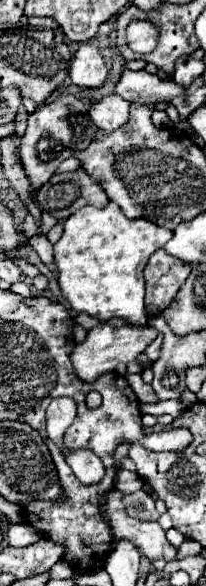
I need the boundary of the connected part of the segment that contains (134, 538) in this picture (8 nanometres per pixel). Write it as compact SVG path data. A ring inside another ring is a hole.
M116 489L106 499L106 519L114 529L116 539L130 539L148 561L176 561L178 549L166 539L158 523L138 521L126 515L122 493Z

